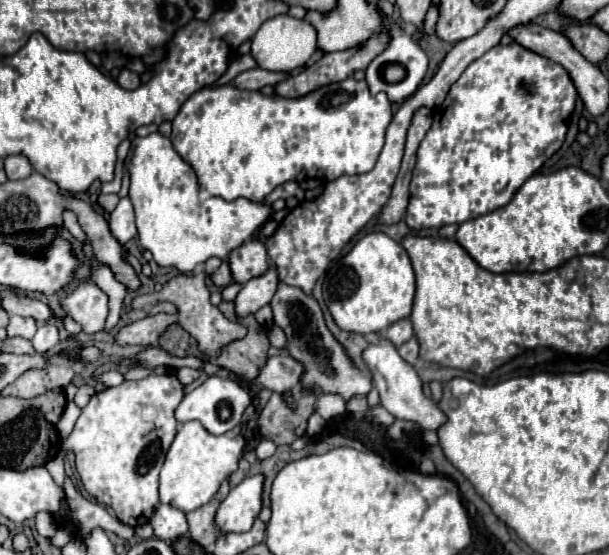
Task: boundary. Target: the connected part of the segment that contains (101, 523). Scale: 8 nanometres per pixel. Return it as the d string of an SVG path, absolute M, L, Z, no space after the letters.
M66 477L66 483L64 483L64 489L66 489L66 499L68 499L68 505L70 505L70 511L72 511L72 523L78 527L78 533L82 537L90 537L90 533L96 527L102 527L104 531L112 531L122 539L130 539L134 535L134 529L130 525L124 525L122 521L112 517L102 505L84 499L74 489L74 485L70 483L68 477Z

